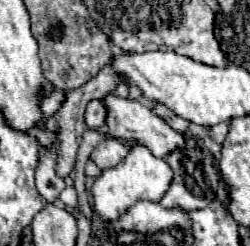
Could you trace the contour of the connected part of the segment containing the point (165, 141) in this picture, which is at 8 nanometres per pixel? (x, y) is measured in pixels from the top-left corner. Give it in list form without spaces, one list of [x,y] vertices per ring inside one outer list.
[[[108,94],[102,98],[102,104],[106,106],[108,110],[108,116],[106,116],[106,124],[108,124],[108,134],[112,138],[120,138],[120,140],[126,140],[126,142],[136,142],[136,144],[142,144],[146,146],[154,156],[158,158],[164,158],[170,150],[174,148],[180,148],[184,144],[184,138],[182,134],[174,132],[162,118],[158,118],[148,106],[136,102],[136,100],[130,100],[130,98],[118,98],[114,94]]]

